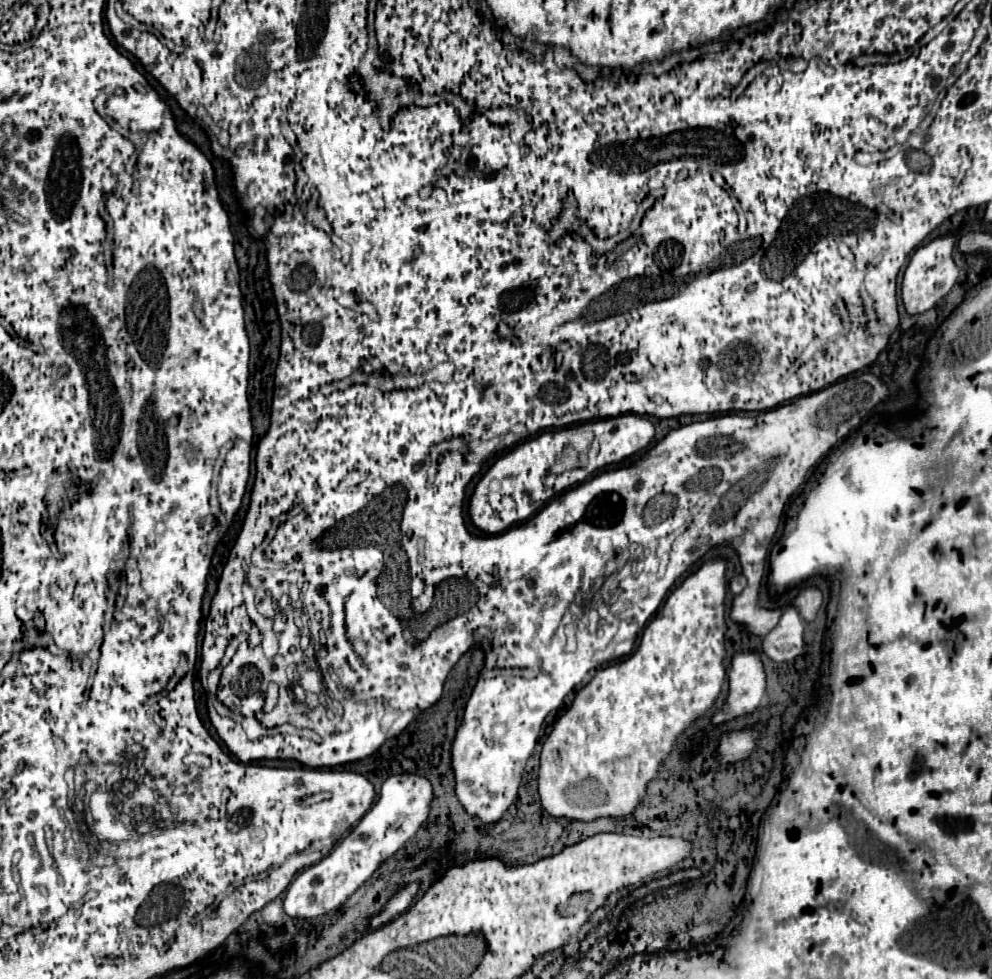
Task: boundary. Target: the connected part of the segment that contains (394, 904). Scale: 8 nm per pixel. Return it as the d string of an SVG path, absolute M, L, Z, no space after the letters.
M411 884L411 886L403 888L399 894L395 894L395 896L391 898L391 902L387 904L387 910L381 912L379 916L375 916L375 918L371 920L371 926L377 928L377 926L381 926L381 924L385 924L385 922L389 922L389 920L393 920L393 918L397 918L399 914L403 914L403 912L411 906L417 890L419 890L419 884Z

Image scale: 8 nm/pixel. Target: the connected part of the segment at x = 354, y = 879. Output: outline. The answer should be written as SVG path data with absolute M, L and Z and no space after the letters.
M391 776L383 782L377 802L361 818L355 830L337 844L327 858L319 864L313 864L309 870L303 870L287 890L285 912L293 918L315 918L325 912L331 912L343 904L377 868L383 860L395 854L429 818L431 802L435 798L433 784L425 776Z

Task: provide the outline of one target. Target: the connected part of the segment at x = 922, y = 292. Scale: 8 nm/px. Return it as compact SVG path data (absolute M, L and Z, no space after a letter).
M939 236L927 246L915 250L911 256L909 266L905 268L903 274L903 304L907 314L917 316L927 310L931 310L949 290L951 290L951 276L949 276L949 262L951 262L951 252L955 248L955 236Z

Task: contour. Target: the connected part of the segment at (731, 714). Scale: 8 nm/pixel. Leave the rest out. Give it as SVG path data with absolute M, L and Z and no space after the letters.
M739 652L729 666L729 693L727 702L711 718L711 724L723 724L737 716L758 709L766 691L766 673L761 660L753 652Z

